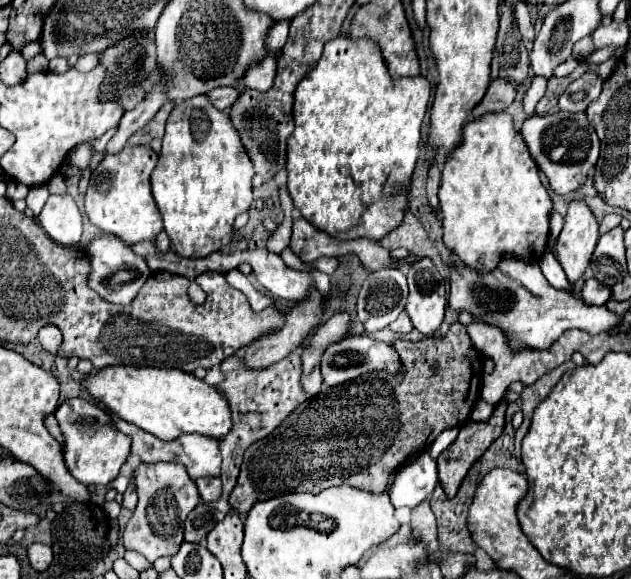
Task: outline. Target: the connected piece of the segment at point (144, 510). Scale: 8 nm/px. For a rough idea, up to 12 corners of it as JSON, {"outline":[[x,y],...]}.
{"outline":[[180,463],[134,469],[124,547],[176,555],[200,503]]}

